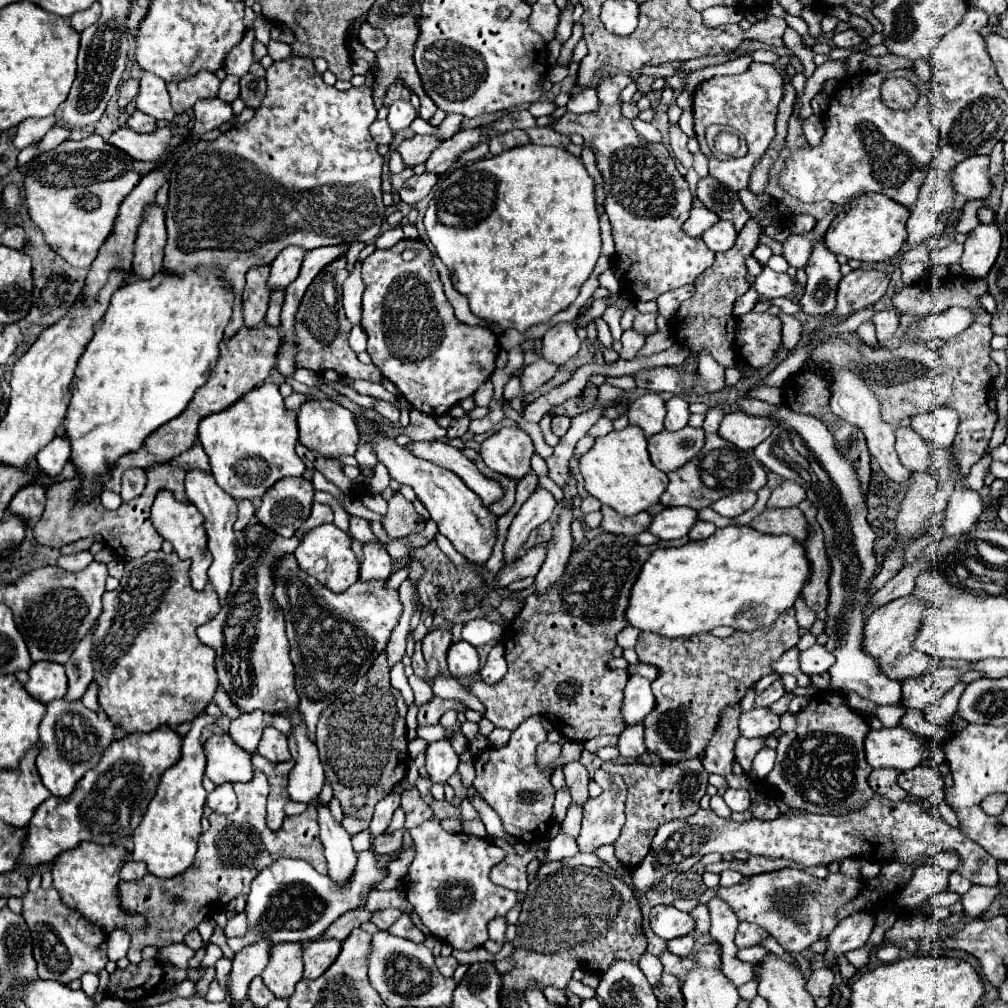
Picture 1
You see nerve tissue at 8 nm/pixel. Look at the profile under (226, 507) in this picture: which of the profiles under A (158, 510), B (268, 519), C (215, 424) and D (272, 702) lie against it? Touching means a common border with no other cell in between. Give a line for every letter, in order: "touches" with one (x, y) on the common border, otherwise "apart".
A: touches (207, 539)
B: apart
C: touches (222, 488)
D: touches (230, 585)

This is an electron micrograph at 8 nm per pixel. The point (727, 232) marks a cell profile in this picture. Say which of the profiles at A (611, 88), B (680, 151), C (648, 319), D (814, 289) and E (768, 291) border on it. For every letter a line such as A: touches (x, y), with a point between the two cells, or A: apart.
A: touches (706, 245)
B: apart
C: apart
D: apart
E: apart

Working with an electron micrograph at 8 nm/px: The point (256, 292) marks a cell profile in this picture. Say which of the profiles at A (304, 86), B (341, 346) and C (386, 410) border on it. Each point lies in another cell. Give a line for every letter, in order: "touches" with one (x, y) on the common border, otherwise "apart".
A: touches (242, 290)
B: apart
C: apart

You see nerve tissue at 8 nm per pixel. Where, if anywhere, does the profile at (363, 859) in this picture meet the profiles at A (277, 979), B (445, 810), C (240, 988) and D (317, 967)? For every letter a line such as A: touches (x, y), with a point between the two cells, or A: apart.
A: touches (287, 941)
B: apart
C: touches (255, 943)
D: touches (311, 939)

